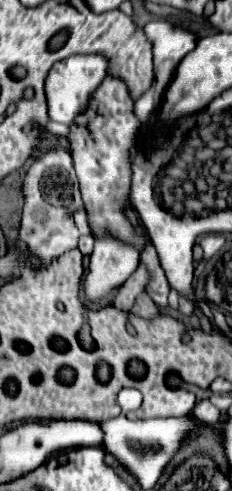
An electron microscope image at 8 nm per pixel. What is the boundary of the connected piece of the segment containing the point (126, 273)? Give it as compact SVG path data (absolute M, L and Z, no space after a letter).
M96 237L94 251L90 255L90 267L84 275L86 299L96 301L108 291L120 287L138 267L140 253L116 237Z

